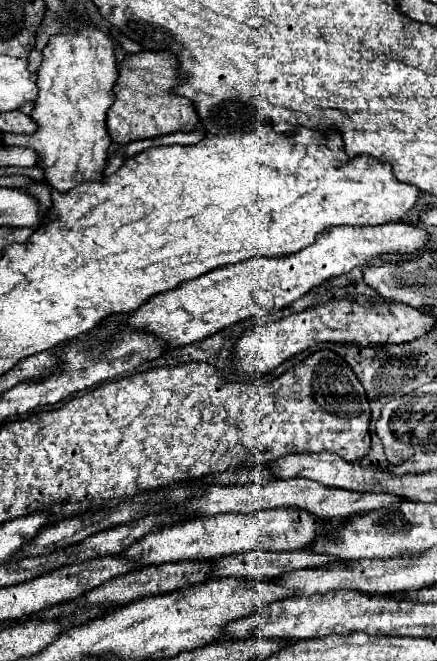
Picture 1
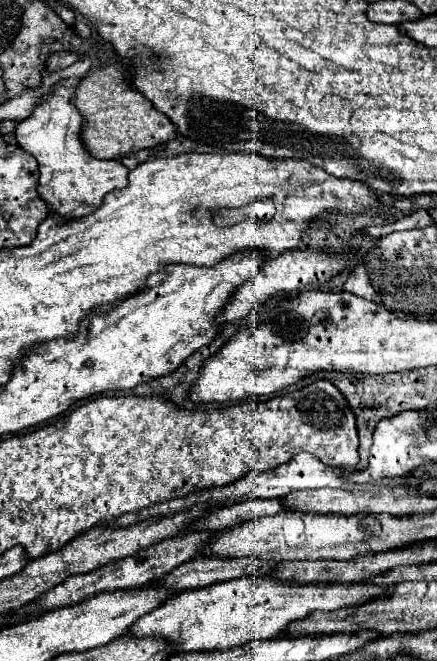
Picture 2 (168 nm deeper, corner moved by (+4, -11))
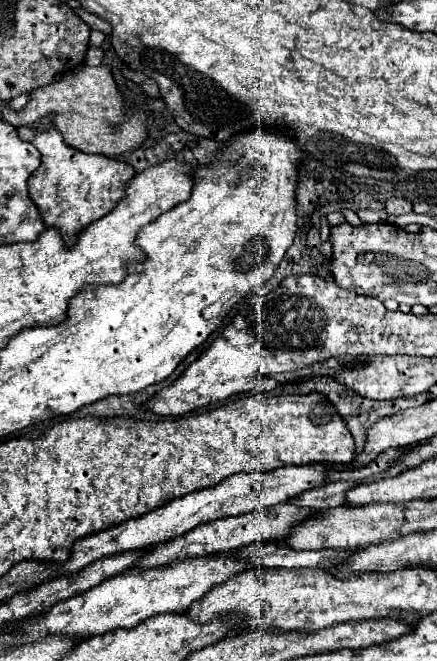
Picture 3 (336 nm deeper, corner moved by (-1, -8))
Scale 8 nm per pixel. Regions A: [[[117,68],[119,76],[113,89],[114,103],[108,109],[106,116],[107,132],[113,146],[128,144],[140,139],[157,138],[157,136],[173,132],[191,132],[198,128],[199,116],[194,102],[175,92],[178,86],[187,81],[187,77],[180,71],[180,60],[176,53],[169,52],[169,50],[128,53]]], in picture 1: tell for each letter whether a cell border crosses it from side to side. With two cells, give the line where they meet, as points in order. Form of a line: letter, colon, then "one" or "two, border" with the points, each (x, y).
A: one

